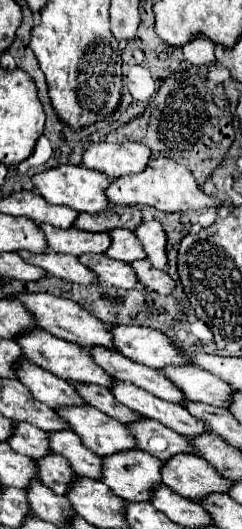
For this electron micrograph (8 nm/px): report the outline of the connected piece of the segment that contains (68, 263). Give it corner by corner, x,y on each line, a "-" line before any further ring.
18,251
18,255
28,263
42,267
46,273
58,279
66,279
70,283
80,283
80,285
90,285
96,281
96,275
88,267
84,267
74,255
60,255
52,251
46,251
46,253

